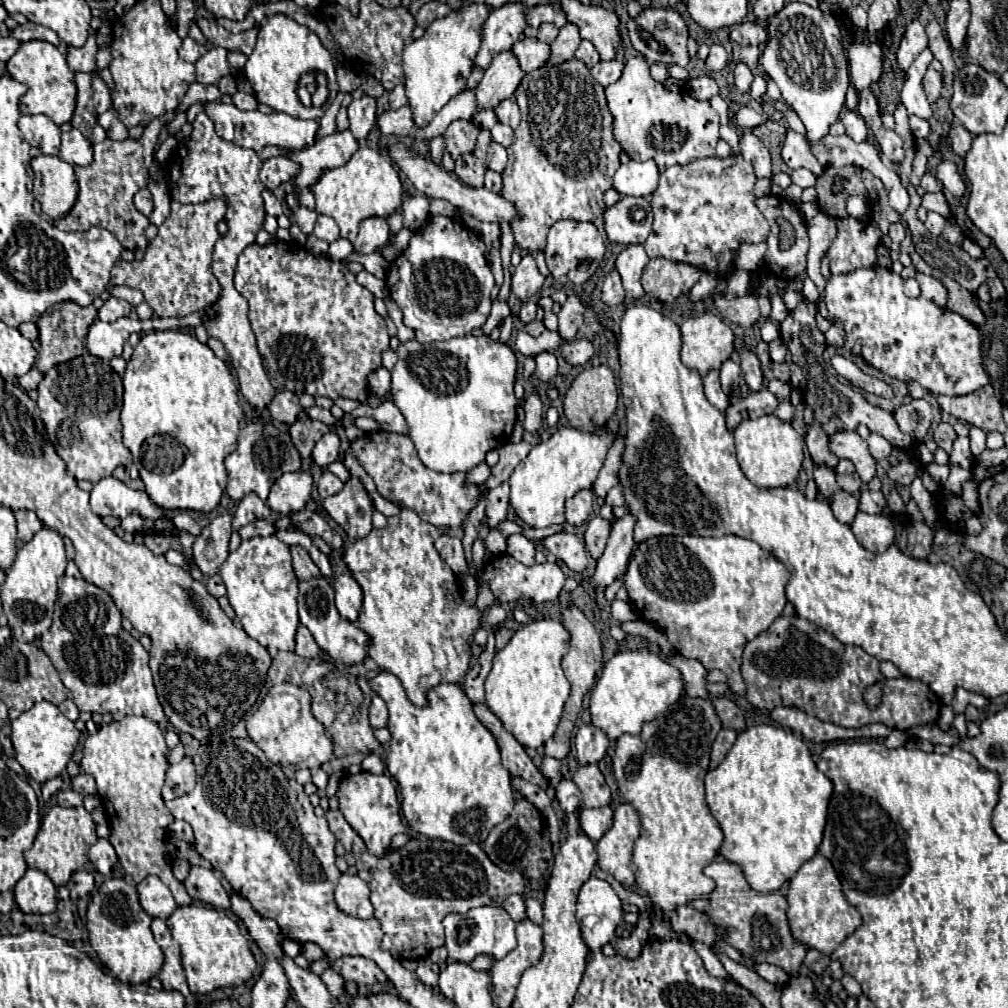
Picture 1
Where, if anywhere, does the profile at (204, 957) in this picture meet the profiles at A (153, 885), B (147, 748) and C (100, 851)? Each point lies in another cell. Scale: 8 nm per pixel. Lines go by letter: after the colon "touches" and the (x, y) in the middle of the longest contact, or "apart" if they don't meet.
A: touches (171, 913)
B: touches (184, 904)
C: apart

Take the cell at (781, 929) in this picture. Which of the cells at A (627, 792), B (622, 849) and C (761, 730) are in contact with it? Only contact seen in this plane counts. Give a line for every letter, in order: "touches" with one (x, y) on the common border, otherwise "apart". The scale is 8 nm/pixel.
A: touches (710, 877)
B: apart
C: touches (746, 878)

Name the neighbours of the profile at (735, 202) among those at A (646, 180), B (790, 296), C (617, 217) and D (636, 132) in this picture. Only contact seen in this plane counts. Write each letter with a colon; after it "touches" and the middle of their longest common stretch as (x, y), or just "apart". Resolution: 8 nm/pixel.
A: touches (657, 184)
B: apart
C: touches (652, 222)
D: touches (688, 162)

